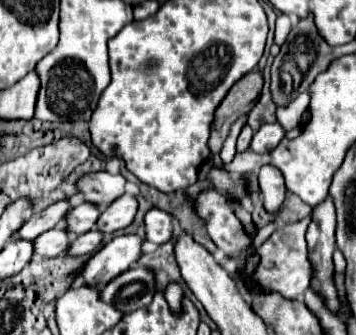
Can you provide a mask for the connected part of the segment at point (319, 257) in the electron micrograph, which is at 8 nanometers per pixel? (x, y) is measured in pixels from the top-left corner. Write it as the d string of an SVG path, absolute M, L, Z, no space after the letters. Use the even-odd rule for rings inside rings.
M327 195L311 211L311 223L307 229L309 255L317 277L313 277L311 289L325 295L327 305L333 313L339 313L337 291L333 285L333 251L335 251L335 205L331 195Z

